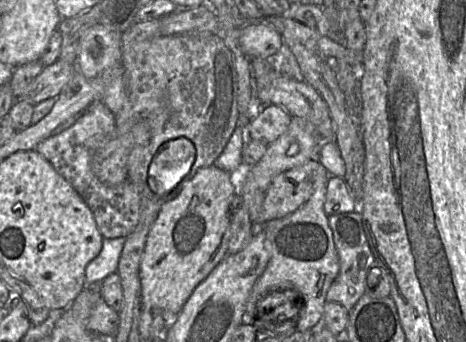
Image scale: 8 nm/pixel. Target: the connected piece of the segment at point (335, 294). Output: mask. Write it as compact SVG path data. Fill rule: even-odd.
M358 209L349 213L328 215L328 222L333 233L340 269L328 290L326 300L340 303L350 312L365 293L368 272L373 266L376 266L376 261L366 237L362 215Z

